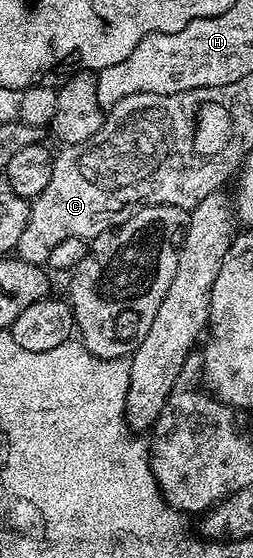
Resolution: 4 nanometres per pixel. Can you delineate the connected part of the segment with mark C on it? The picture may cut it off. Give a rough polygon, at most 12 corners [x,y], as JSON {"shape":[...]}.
{"shape":[[136,93],[54,156],[16,248],[45,264],[145,207],[192,209],[232,175],[195,116]]}

